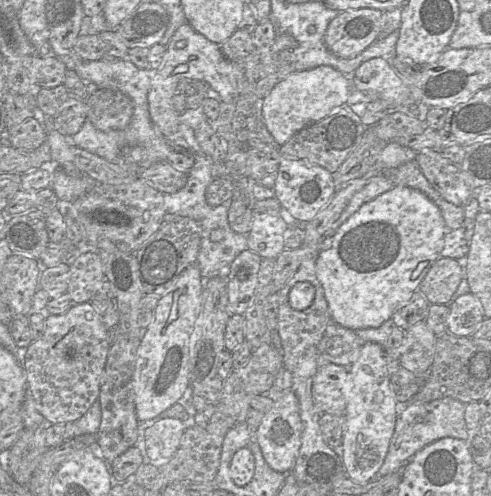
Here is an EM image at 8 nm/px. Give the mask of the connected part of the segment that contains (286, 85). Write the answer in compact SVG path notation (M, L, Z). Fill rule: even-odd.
M322 65L309 70L296 71L281 79L264 98L263 122L275 142L282 146L303 128L328 117L336 109L346 105L350 92L349 76L331 66Z

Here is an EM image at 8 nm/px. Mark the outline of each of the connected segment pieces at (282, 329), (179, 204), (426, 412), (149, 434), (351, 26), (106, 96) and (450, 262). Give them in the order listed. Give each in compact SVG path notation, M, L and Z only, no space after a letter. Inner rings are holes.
M316 259L304 260L295 274L288 280L278 294L278 322L277 329L281 338L282 355L284 368L293 372L297 367L301 357L311 346L317 346L322 339L327 325L331 321L328 303L324 295L323 288L316 276ZM301 281L311 283L315 288L315 297L312 304L304 310L295 310L289 304L289 292L292 287Z
M197 153L193 167L188 171L185 186L174 193L164 194L166 213L174 213L194 219L202 229L201 244L196 265L203 279L221 276L227 279L232 261L243 250L248 249L245 234L234 232L228 223L229 202L211 206L206 201L206 188L214 180L211 176L212 158L205 153Z
M451 397L425 403L408 403L403 406L396 421L389 450L376 477L383 477L393 473L423 447L444 437L466 440L469 442L470 447L471 431L466 426L465 409L466 404Z
M194 417L182 421L177 418L155 418L144 430L144 443L150 461L155 465L168 462L176 453L184 430L195 424Z
M374 8L339 12L330 22L324 42L329 51L341 58L352 58L377 41L383 12Z
M99 88L86 100L87 119L99 130L122 130L133 115L131 99L118 90Z
M440 257L430 266L417 291L420 291L430 304L449 305L462 277L463 268L456 259Z

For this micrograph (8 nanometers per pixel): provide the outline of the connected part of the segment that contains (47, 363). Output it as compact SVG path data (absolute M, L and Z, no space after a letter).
M90 302L74 304L65 314L47 314L42 336L26 347L24 369L36 409L49 424L82 417L99 397L109 351L109 330Z

